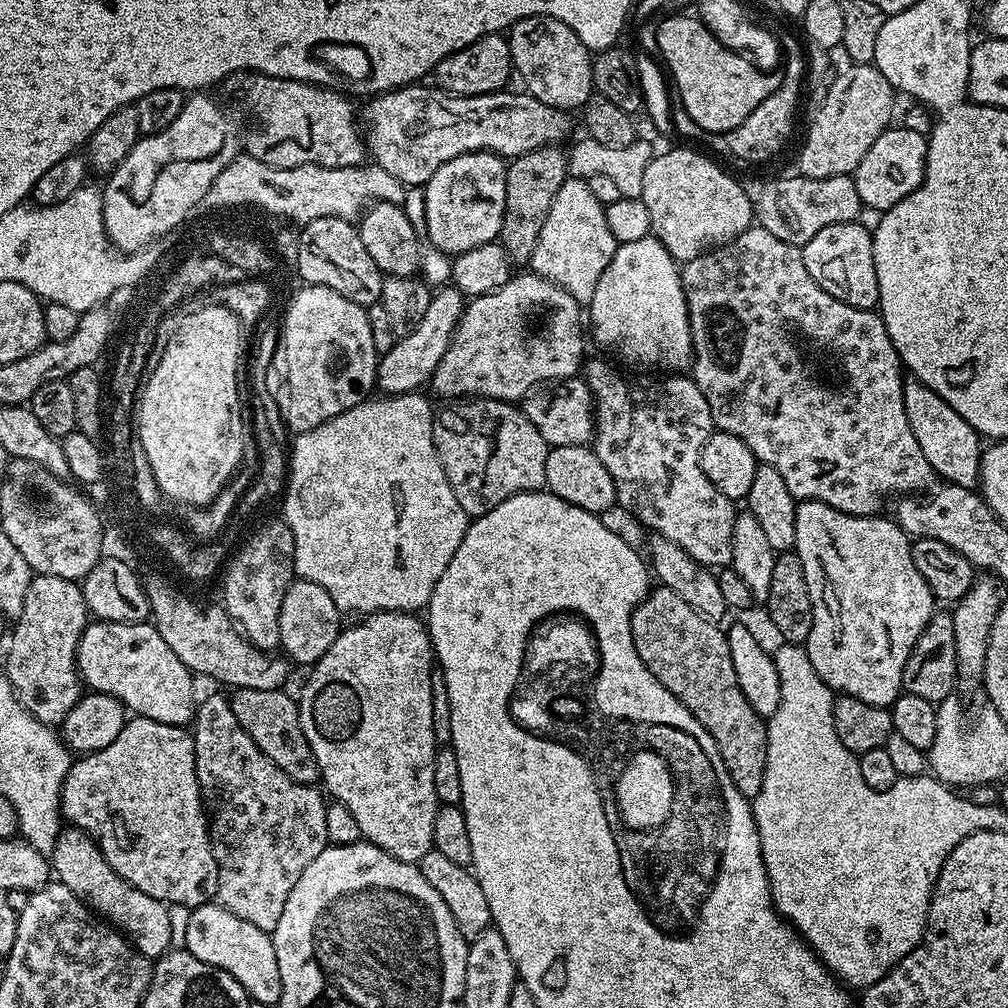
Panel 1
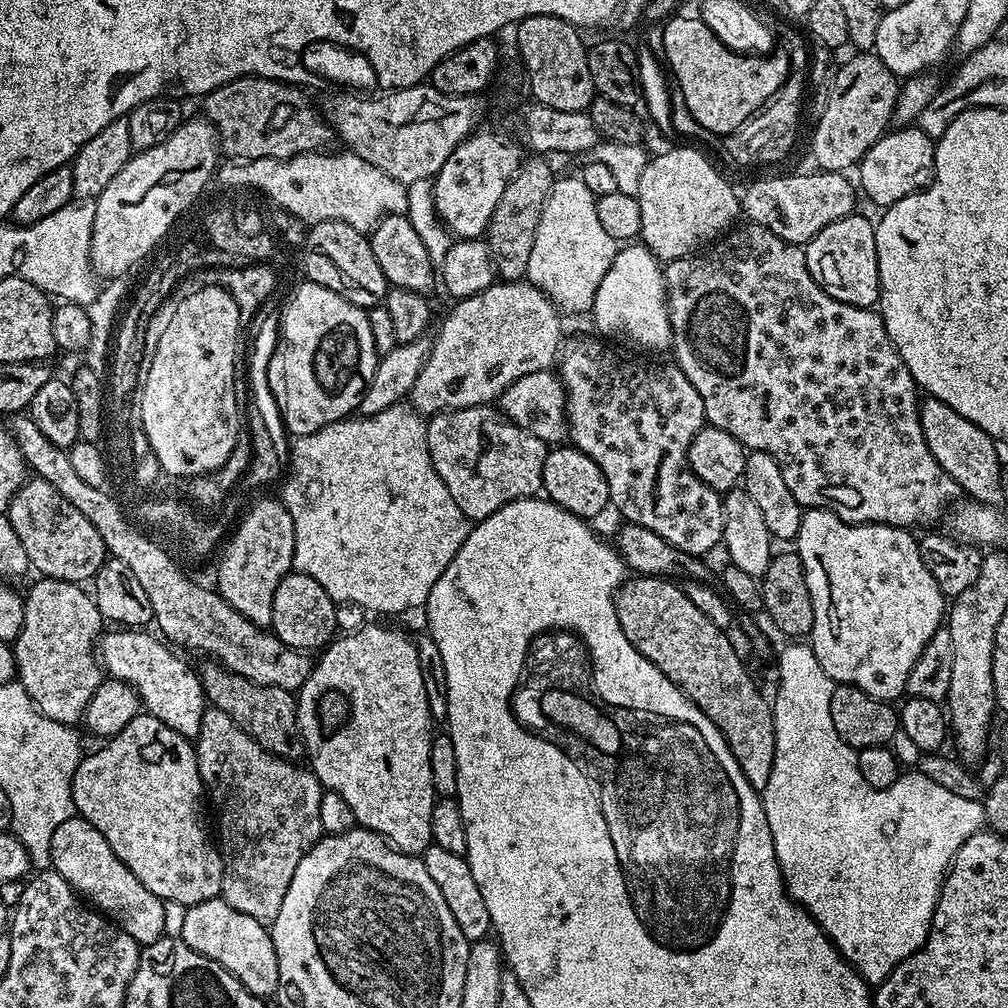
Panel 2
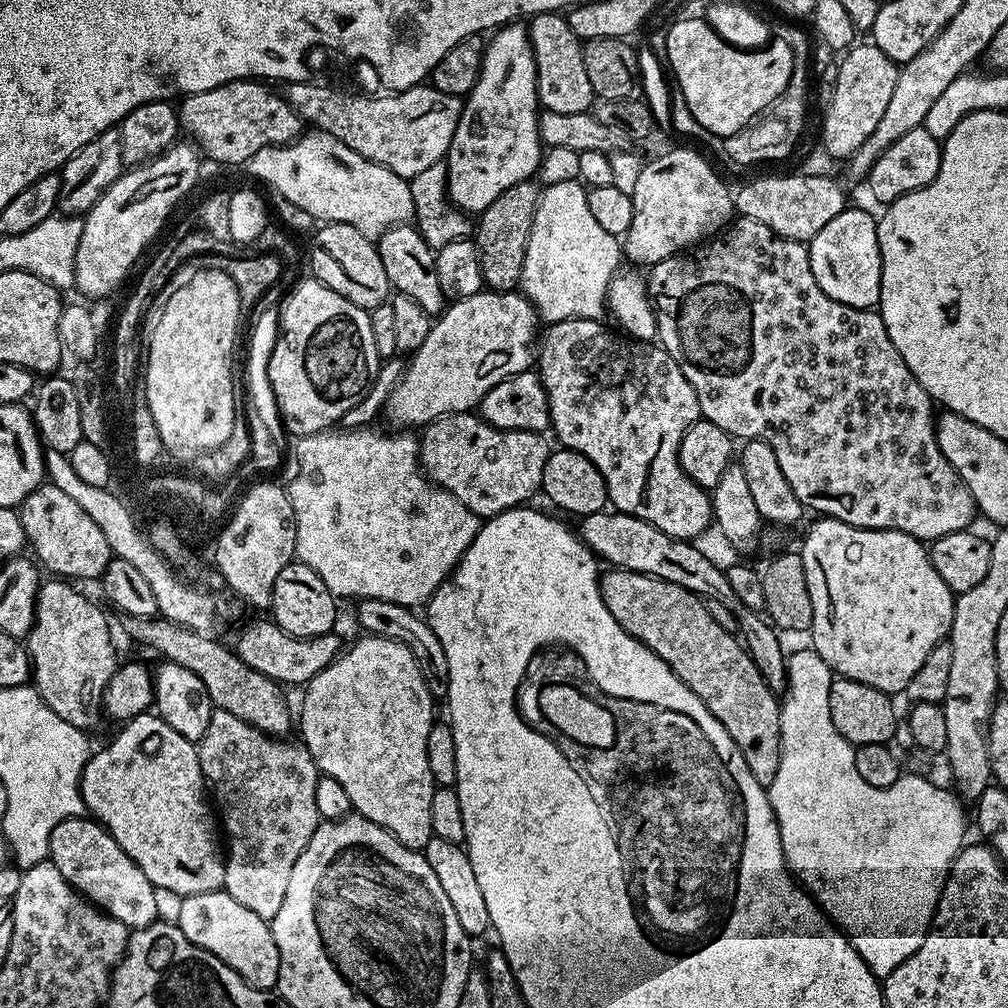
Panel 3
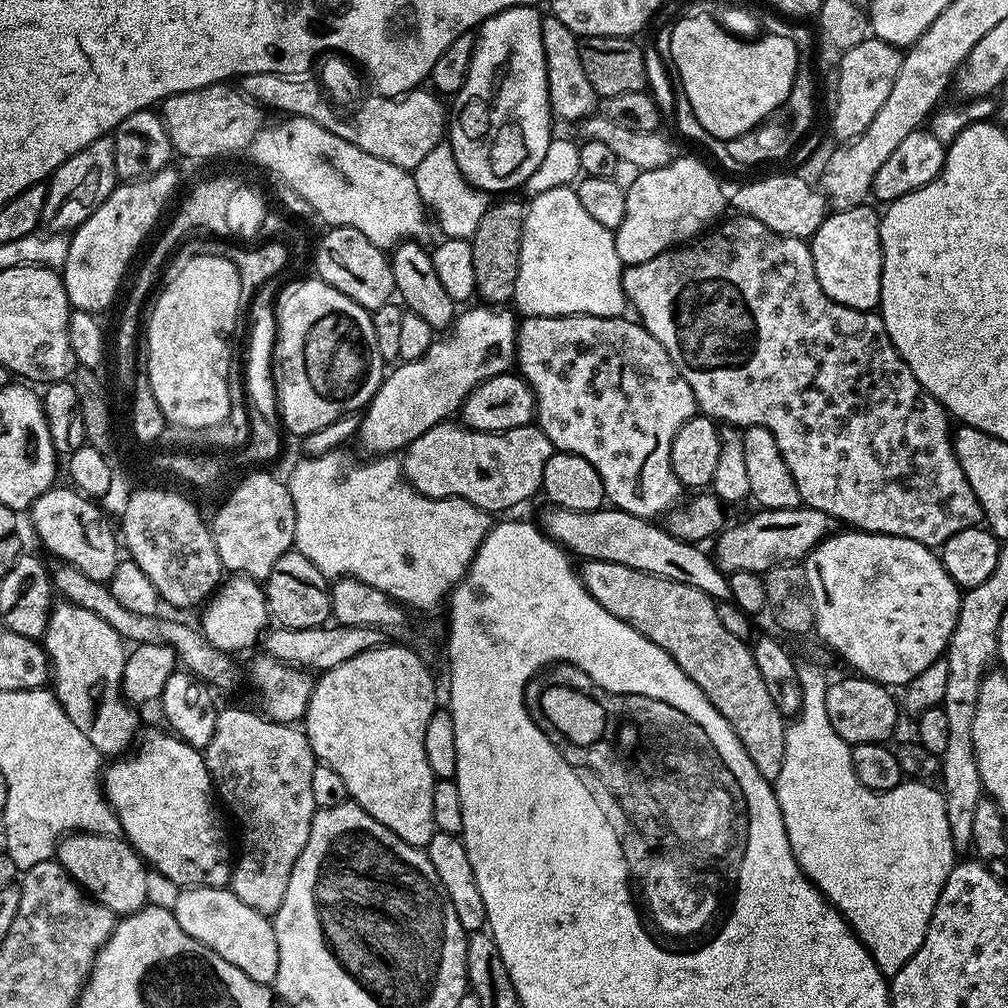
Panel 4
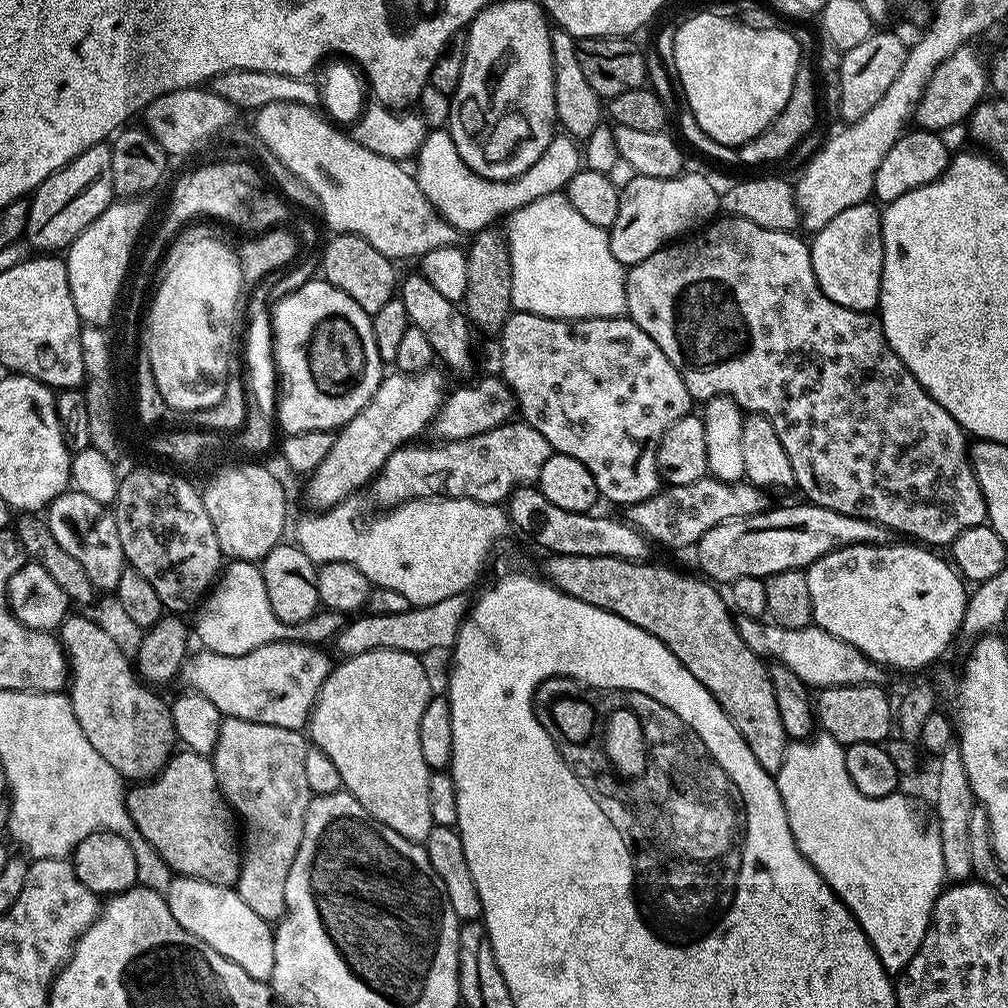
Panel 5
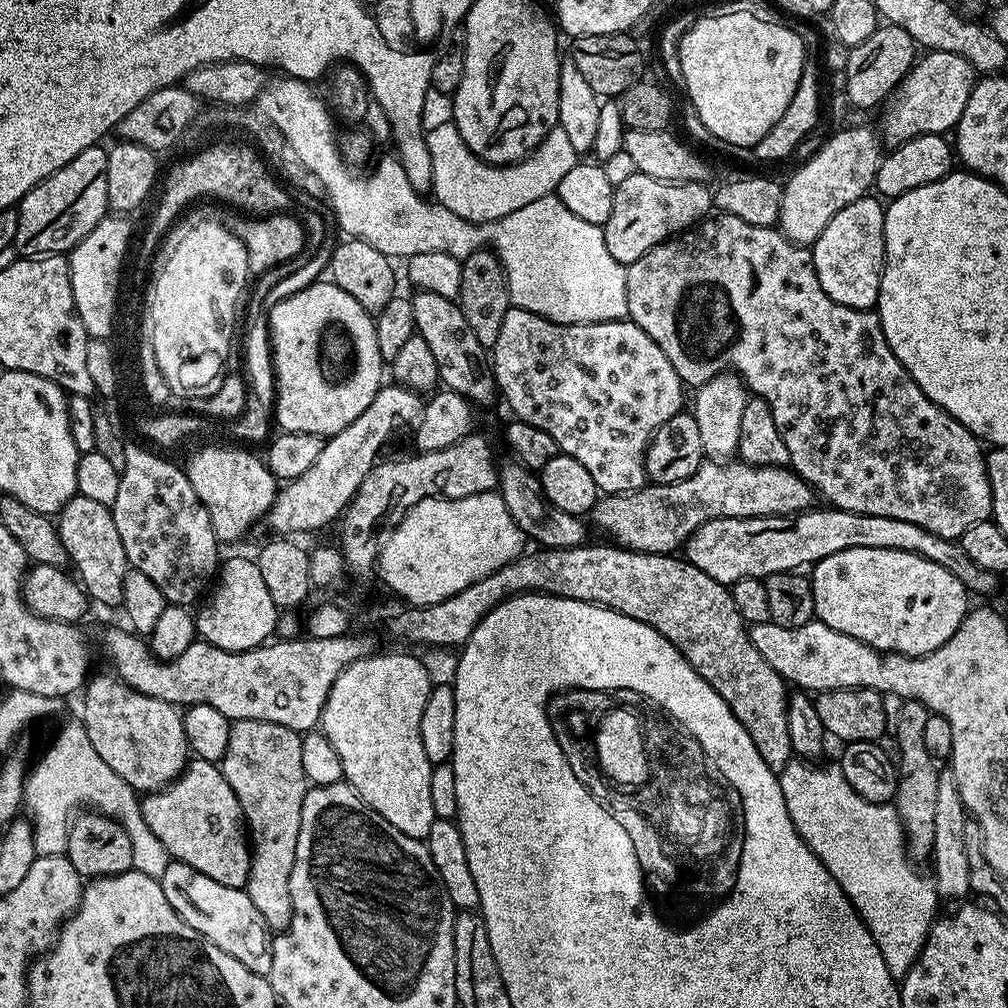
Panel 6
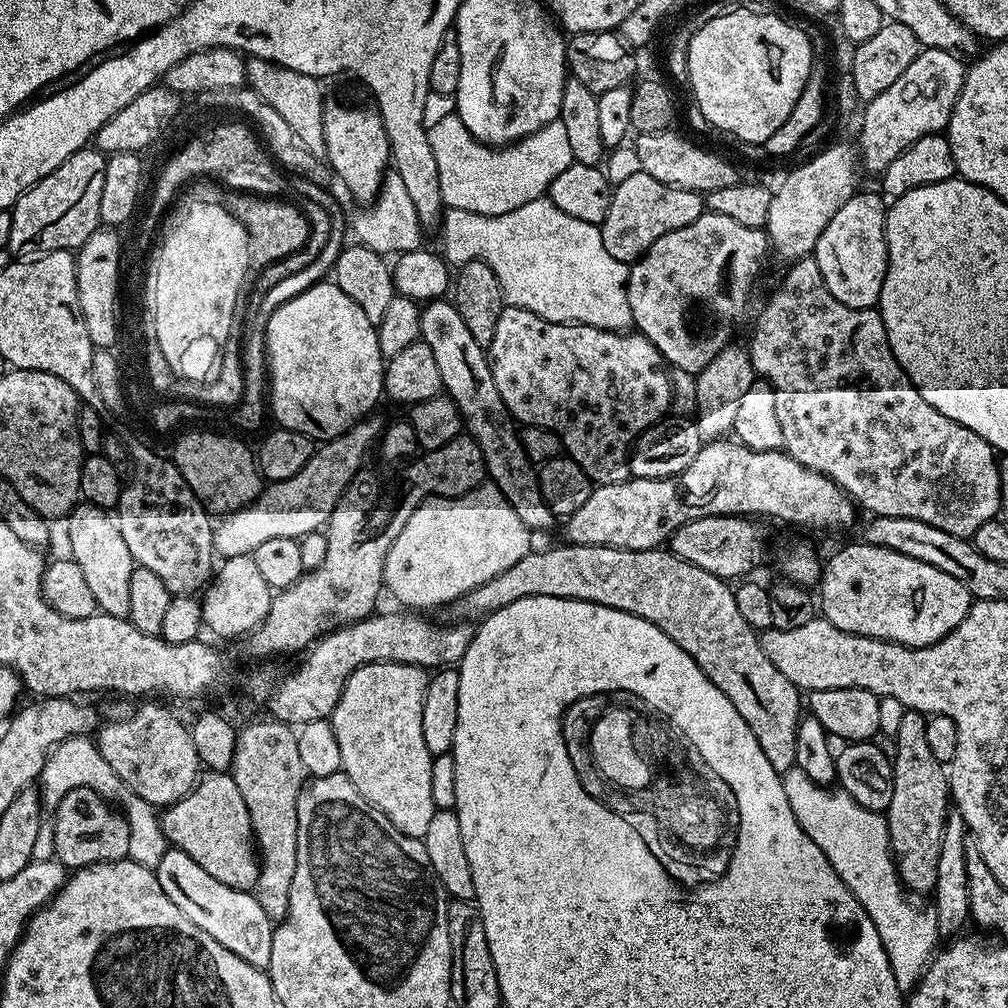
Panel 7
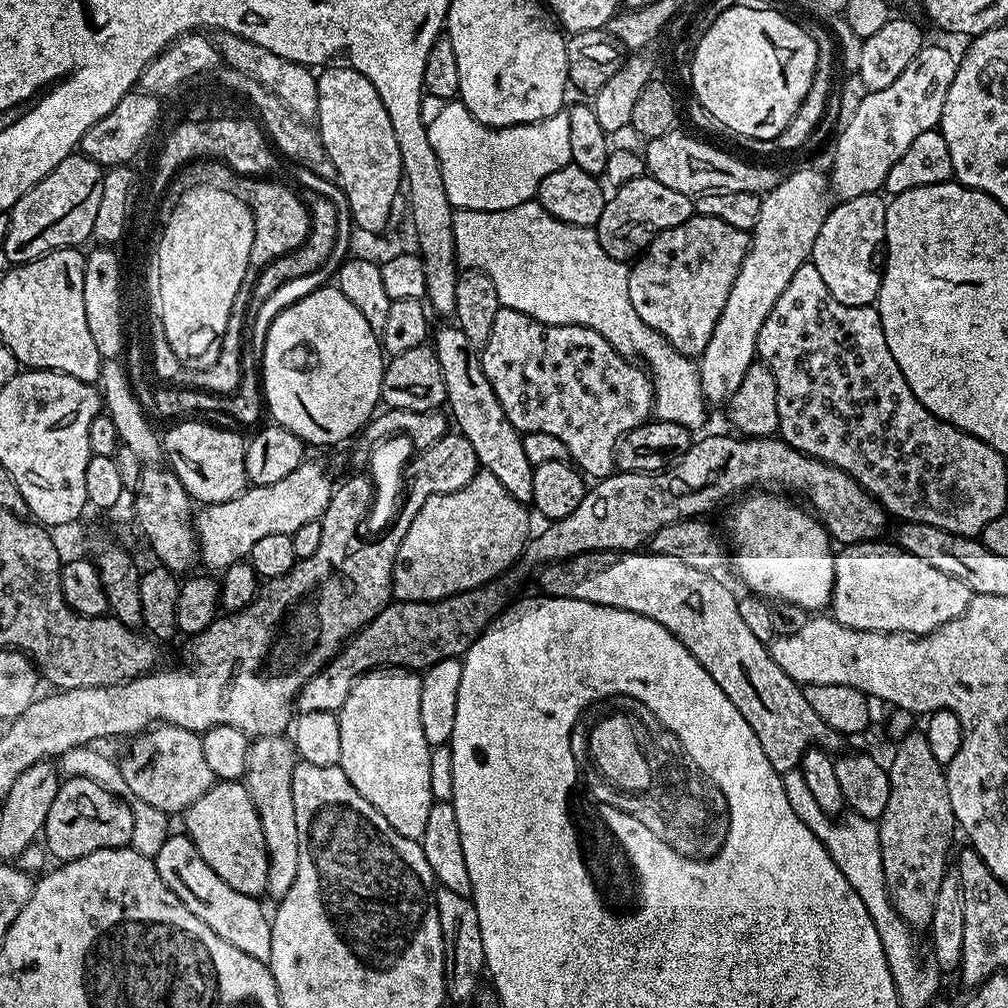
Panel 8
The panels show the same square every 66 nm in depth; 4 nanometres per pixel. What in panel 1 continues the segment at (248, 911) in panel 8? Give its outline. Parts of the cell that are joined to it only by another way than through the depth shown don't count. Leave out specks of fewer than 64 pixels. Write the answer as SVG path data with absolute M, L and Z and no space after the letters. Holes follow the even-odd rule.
M219 903L203 904L191 909L185 949L190 954L194 954L198 962L206 962L218 970L226 970L226 974L233 976L260 1005L279 1005L282 998L282 974L278 974L278 954L274 954L271 935L258 930L258 926L253 926L250 922L242 922L242 918L238 918L236 914L230 914L230 910L220 907Z

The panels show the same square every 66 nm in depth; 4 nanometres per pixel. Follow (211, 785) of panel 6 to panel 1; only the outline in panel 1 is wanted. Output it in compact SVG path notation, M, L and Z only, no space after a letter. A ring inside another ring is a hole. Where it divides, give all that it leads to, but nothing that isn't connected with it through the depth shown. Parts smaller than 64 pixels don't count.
M133 715L110 746L73 759L72 768L64 779L62 794L70 798L70 794L80 790L78 794L86 796L86 806L92 808L86 812L104 814L102 820L106 822L106 792L98 790L104 786L110 786L110 866L113 870L123 880L142 890L142 894L150 894L150 898L158 898L169 905L181 904L194 909L213 903L218 890L218 862L214 858L210 825L196 777L191 731L184 726L163 724L145 716ZM88 798L94 802L88 804Z

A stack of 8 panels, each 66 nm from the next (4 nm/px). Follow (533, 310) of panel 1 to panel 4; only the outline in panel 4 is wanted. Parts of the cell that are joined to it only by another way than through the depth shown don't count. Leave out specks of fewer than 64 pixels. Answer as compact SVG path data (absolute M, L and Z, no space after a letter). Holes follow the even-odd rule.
M479 306L468 308L459 313L447 329L445 340L433 339L430 350L417 360L405 360L397 363L396 368L387 373L380 389L372 395L372 400L366 405L360 421L358 441L373 457L385 454L396 454L407 448L414 438L426 434L435 424L445 423L449 418L461 411L465 398L482 382L494 378L498 374L509 371L516 359L516 326L518 316L515 311L507 312L504 306Z

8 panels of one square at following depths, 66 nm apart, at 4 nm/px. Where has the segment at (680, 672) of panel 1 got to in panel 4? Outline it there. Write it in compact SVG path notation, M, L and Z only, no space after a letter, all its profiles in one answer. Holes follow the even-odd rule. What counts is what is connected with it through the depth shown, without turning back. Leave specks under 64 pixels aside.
M585 560L582 567L578 572L580 581L584 583L584 588L594 598L594 602L598 602L598 606L602 606L602 610L610 610L610 614L614 614L614 618L618 618L629 624L634 630L638 630L638 634L650 638L650 642L654 642L654 646L662 646L662 650L666 650L666 654L670 654L670 658L674 658L674 662L678 662L681 670L691 680L698 682L698 690L702 690L702 694L706 694L706 698L710 698L710 702L714 702L714 706L720 711L722 718L726 718L726 722L730 722L730 726L734 730L734 734L738 734L746 754L750 754L750 762L754 762L754 766L758 766L758 774L762 774L762 778L766 778L770 782L775 782L778 774L782 774L782 762L786 758L786 742L784 741L786 718L780 713L778 706L774 706L774 698L770 698L770 690L766 690L766 686L762 683L762 674L758 674L758 666L754 662L751 647L745 641L734 638L734 634L730 634L730 630L726 630L726 626L722 626L716 609L717 601L702 594L702 590L694 590L694 586L686 586L682 582L674 582L670 578L646 574L642 570L634 570L630 566L618 566L614 562L602 562L601 560Z

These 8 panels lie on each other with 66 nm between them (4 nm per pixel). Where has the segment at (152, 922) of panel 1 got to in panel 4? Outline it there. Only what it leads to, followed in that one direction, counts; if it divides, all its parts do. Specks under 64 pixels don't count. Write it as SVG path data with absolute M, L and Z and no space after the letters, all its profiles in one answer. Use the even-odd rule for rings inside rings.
M102 832L71 833L57 844L55 859L95 903L106 906L114 914L137 912L149 903L146 894L149 869L132 845L120 836L106 836Z

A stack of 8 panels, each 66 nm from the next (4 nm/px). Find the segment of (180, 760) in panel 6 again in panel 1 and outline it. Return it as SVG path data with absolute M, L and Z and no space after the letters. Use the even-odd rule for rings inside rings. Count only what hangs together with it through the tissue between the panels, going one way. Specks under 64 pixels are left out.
M33 575L22 614L14 621L12 645L8 648L6 675L20 704L38 722L63 725L66 714L82 695L76 651L80 633L88 627L90 613L84 601L83 587L77 581L57 576Z

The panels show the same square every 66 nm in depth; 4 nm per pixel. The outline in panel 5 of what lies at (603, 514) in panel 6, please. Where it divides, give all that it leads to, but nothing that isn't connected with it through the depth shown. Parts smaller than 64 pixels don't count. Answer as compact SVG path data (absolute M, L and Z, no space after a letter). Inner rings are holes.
M705 478L698 482L689 484L674 484L671 486L661 487L659 492L654 493L650 498L646 498L637 504L627 505L626 519L629 524L633 524L641 534L648 537L653 545L661 544L664 548L688 548L691 549L706 534L706 530L714 530L727 520L737 520L753 516L759 512L767 512L770 507L768 501L769 493L763 488L756 488L753 484L747 482L737 482L727 484L721 480Z

